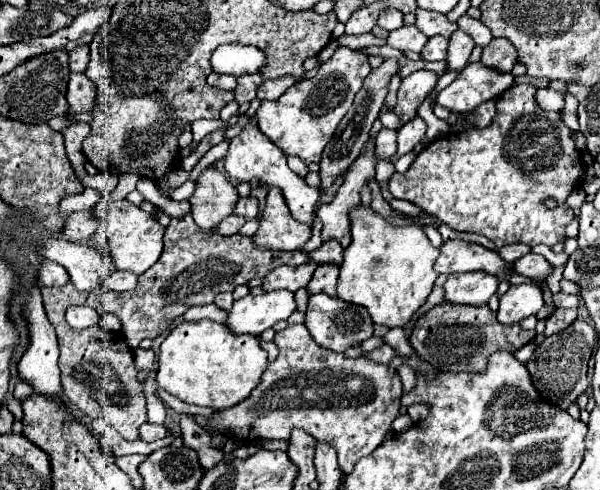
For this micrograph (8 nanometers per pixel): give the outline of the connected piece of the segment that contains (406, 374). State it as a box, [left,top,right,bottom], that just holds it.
[397,363,415,393]

